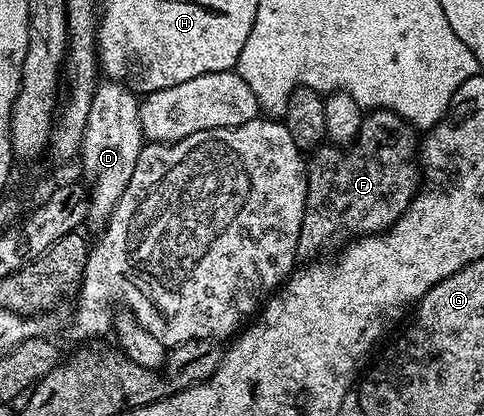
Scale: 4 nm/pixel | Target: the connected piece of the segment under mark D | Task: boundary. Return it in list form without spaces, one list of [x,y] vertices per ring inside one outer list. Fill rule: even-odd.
[[[100,81],[92,96],[87,125],[84,127],[84,136],[81,139],[79,161],[81,160],[83,172],[89,179],[86,221],[90,225],[95,225],[95,228],[102,227],[109,220],[135,172],[135,164],[145,144],[138,118],[139,108],[138,95],[120,81]]]

